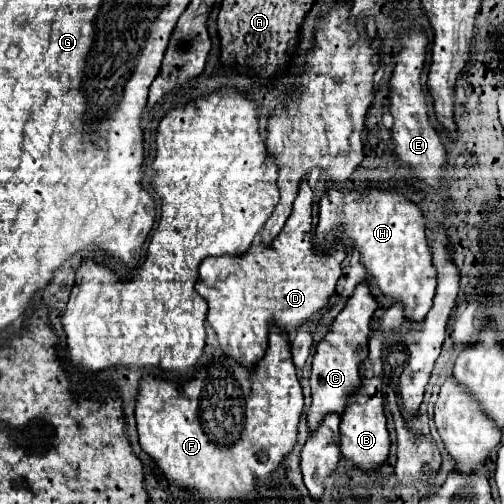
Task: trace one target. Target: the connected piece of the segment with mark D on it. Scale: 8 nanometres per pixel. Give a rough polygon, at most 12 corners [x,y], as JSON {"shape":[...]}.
{"shape":[[311,190],[269,248],[205,258],[195,290],[251,370],[271,328],[321,318],[345,250],[313,248]]}

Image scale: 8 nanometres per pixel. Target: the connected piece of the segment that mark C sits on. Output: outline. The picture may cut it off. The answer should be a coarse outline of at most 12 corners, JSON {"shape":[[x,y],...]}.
{"shape":[[355,288],[313,356],[309,430],[361,386],[377,308]]}

